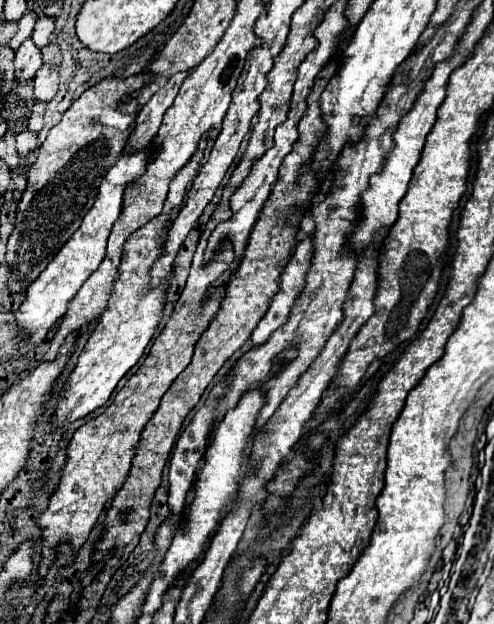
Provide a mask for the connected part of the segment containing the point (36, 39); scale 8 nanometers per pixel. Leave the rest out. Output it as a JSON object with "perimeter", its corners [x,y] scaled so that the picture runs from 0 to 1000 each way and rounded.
{"perimeter":[[[79,29],[71,45],[67,45],[67,54],[63,54],[63,64],[75,77],[91,77],[103,64],[103,54],[107,54],[107,42],[111,42],[111,32],[107,29]]]}

